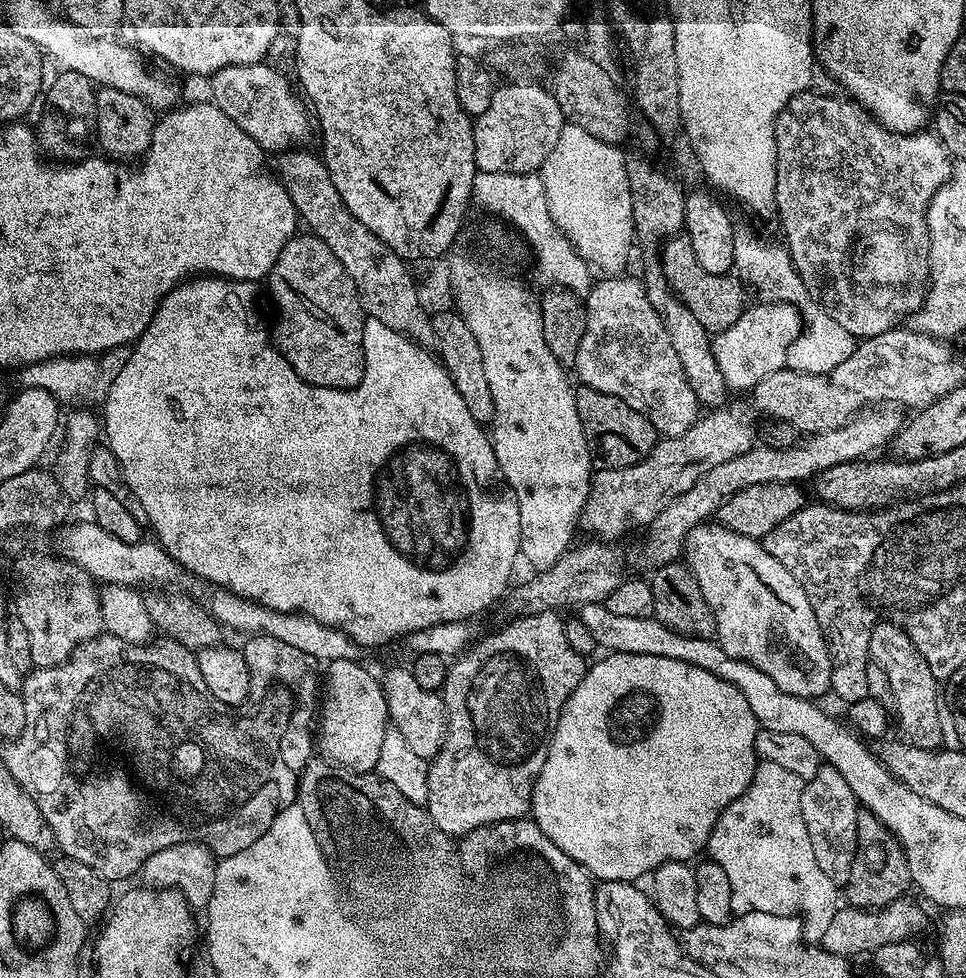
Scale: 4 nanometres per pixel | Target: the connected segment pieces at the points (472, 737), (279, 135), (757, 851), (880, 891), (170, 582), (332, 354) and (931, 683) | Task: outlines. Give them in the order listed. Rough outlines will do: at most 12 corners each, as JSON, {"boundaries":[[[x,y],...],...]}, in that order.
{"boundaries":[[[556,612],[473,643],[428,765],[447,836],[523,820],[588,673]],[[267,62],[214,73],[211,103],[265,153],[308,136],[293,81]],[[760,760],[706,852],[733,913],[797,916],[838,907],[802,822],[805,781]],[[858,811],[853,908],[885,908],[912,884],[899,841]],[[65,523],[59,555],[93,581],[144,590],[186,573],[151,539]],[[334,250],[268,271],[274,343],[315,388],[364,377],[366,317]],[[874,625],[907,743],[939,749],[942,692],[903,629]]]}

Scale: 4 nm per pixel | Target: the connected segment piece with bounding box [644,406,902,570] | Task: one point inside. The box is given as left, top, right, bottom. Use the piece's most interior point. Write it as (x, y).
(867, 431)

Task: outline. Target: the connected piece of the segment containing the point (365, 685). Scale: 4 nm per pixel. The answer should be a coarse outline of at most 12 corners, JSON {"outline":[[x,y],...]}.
{"outline":[[327,661],[318,748],[373,771],[390,727],[384,685]]}

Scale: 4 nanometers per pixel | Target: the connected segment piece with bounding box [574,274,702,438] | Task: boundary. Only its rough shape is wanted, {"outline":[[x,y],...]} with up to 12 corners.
{"outline":[[629,274],[586,293],[575,379],[661,437],[702,412]]}

